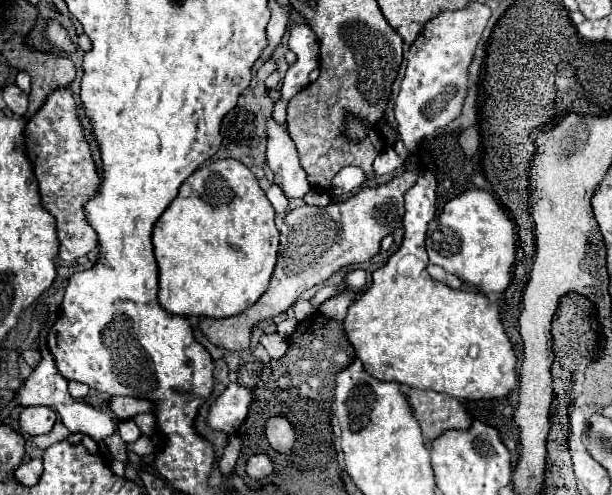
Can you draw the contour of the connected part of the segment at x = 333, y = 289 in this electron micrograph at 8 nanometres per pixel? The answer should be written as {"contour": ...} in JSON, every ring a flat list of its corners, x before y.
{"contour":[[339,283,339,285,331,285,331,287,321,287,321,289,315,293,315,297,311,297,311,301,313,301,315,305,321,305,321,303,325,303,331,295,339,293,341,289,343,289,343,283]]}

